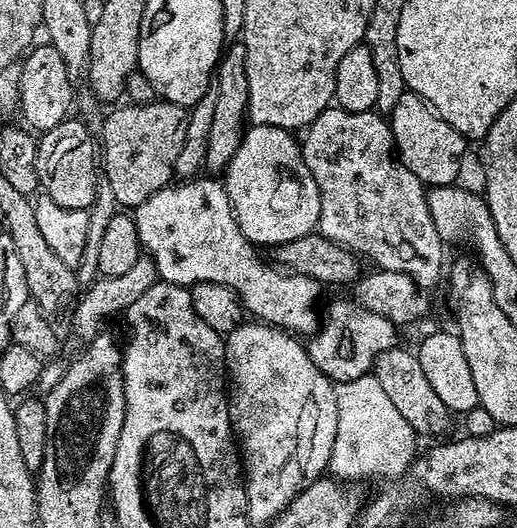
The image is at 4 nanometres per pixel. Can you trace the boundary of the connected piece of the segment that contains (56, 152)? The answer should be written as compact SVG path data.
M75 117L63 119L54 129L43 132L36 144L38 187L47 198L71 211L87 211L94 201L98 178L98 147L88 136L84 123Z

